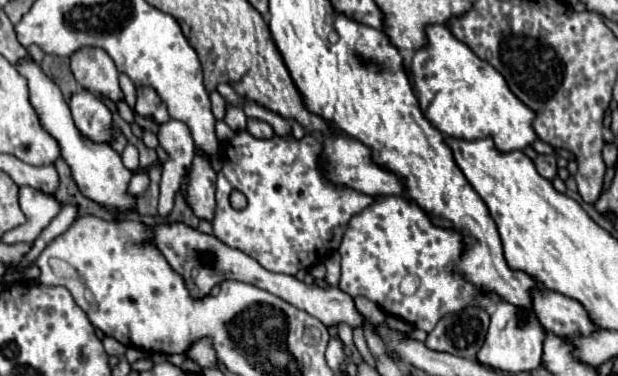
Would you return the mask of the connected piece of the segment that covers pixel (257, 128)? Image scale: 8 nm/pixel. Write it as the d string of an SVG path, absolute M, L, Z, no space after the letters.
M248 119L246 129L248 129L254 137L260 137L260 139L270 139L272 133L274 133L274 129L272 129L266 121L260 121L260 119Z

